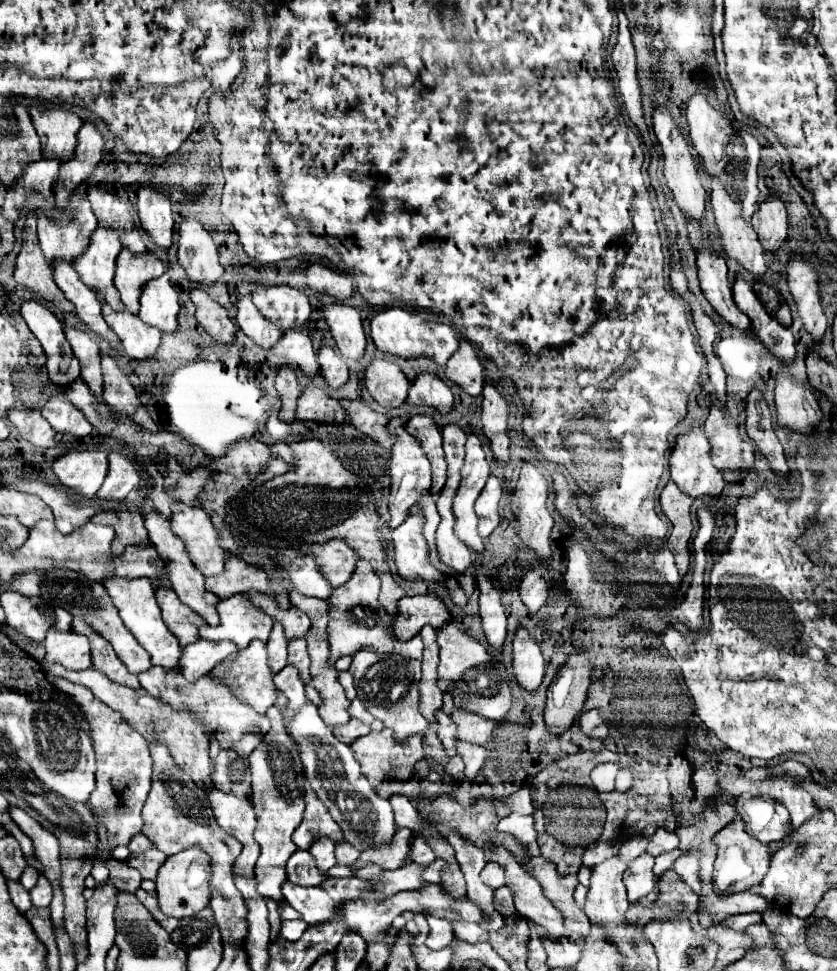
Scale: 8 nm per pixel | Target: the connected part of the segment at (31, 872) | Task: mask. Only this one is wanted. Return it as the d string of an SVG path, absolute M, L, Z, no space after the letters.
M26 866L26 868L24 868L24 874L20 876L22 886L24 886L26 890L32 890L32 886L36 884L36 880L38 880L38 870L32 868L32 866Z

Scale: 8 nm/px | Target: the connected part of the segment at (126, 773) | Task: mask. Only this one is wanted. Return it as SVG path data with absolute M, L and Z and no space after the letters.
M54 678L54 686L64 692L72 704L80 706L83 714L83 726L94 740L96 750L96 790L90 796L92 812L102 820L106 836L112 848L126 846L134 834L142 828L142 806L150 792L152 776L152 758L146 738L138 734L118 712L113 711L104 702L96 700L94 694L80 684L68 682L66 678Z

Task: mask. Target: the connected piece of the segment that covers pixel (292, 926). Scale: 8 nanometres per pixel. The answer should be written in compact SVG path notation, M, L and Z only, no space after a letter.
M284 920L282 928L280 928L280 936L288 938L288 940L296 940L300 938L300 934L304 934L304 930L310 928L304 920Z

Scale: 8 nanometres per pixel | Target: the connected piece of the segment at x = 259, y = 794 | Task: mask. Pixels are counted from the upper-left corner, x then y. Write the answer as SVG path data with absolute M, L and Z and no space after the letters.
M276 728L264 736L264 742L248 756L248 768L252 774L252 806L256 810L256 830L254 840L260 844L262 852L256 862L254 876L258 880L258 894L262 898L270 898L274 902L284 902L282 884L286 882L286 862L298 850L292 842L294 830L302 822L304 812L304 778L300 758L292 740L284 734L284 730Z

